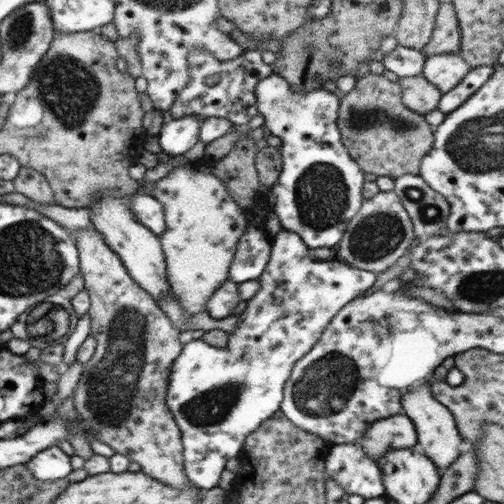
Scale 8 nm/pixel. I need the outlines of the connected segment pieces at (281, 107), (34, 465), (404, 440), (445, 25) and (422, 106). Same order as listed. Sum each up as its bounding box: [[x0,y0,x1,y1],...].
[[254,72,366,250],[24,445,73,481],[361,414,418,461],[422,2,461,57],[400,75,441,114]]

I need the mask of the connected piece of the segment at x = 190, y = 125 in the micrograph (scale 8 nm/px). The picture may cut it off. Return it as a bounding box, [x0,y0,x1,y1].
[158,116,204,157]

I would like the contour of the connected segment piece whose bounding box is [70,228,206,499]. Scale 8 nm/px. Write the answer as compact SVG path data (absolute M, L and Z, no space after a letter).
M92 228L74 233L71 237L78 243L81 251L81 270L84 278L84 289L88 291L91 306L89 316L92 317L90 335L96 338L96 350L92 358L84 365L74 391L74 406L80 422L90 429L94 438L108 444L115 453L127 456L131 461L142 466L144 474L158 478L162 484L170 488L196 488L203 498L206 490L194 485L184 471L184 451L179 426L166 406L168 379L170 369L176 357L182 351L180 329L176 330L166 314L159 308L153 296L138 285L129 274L121 257L114 251L98 232Z

